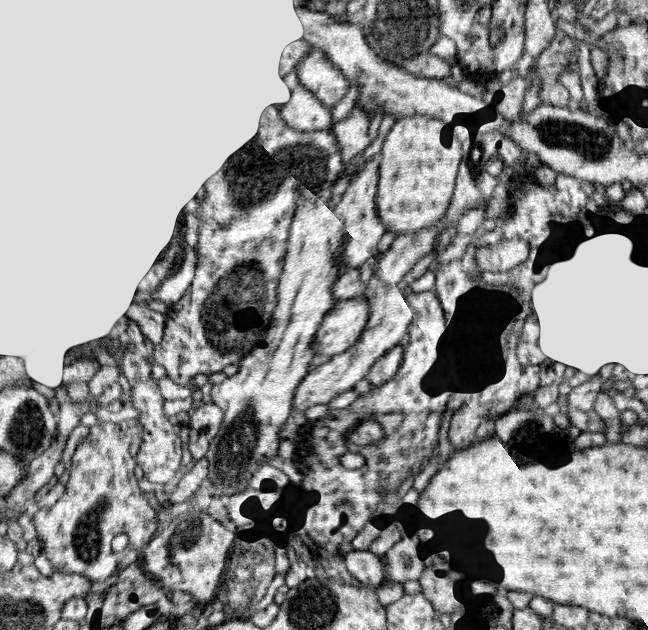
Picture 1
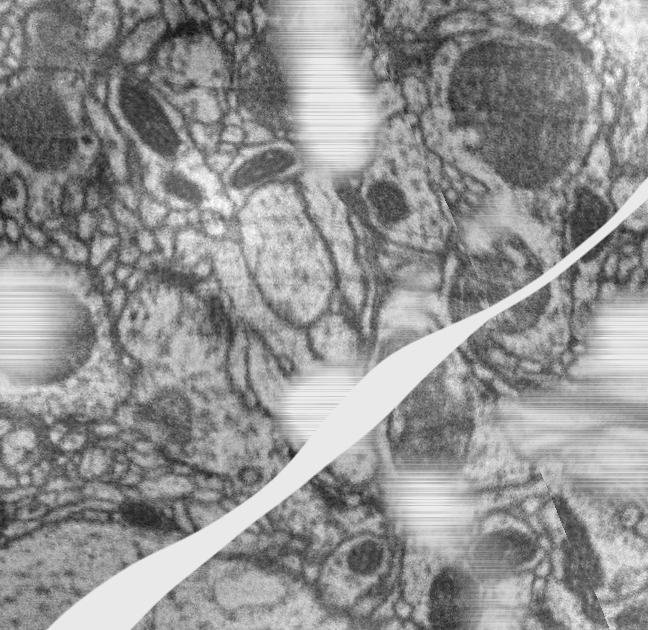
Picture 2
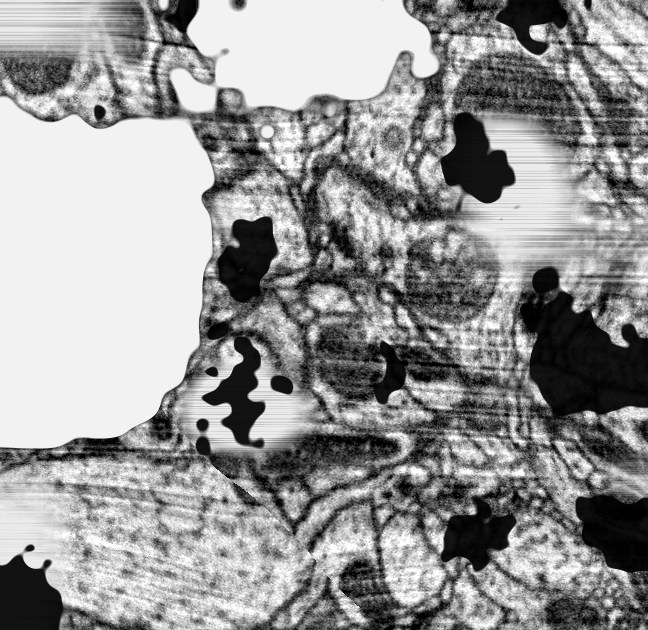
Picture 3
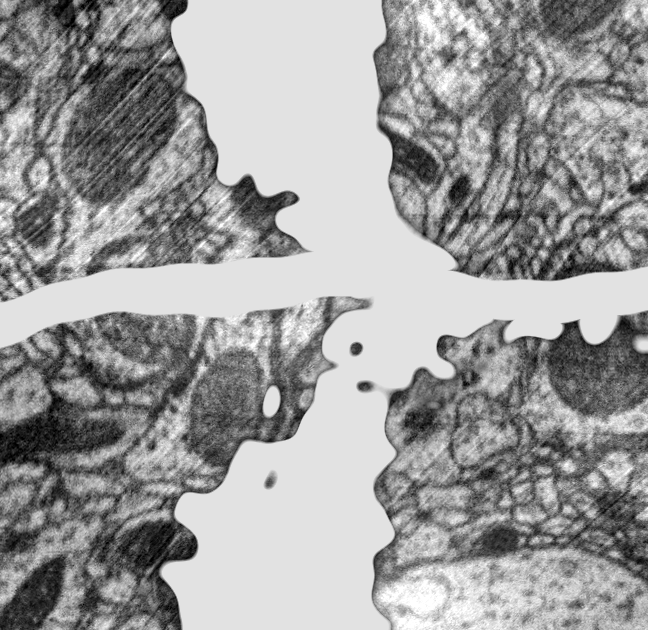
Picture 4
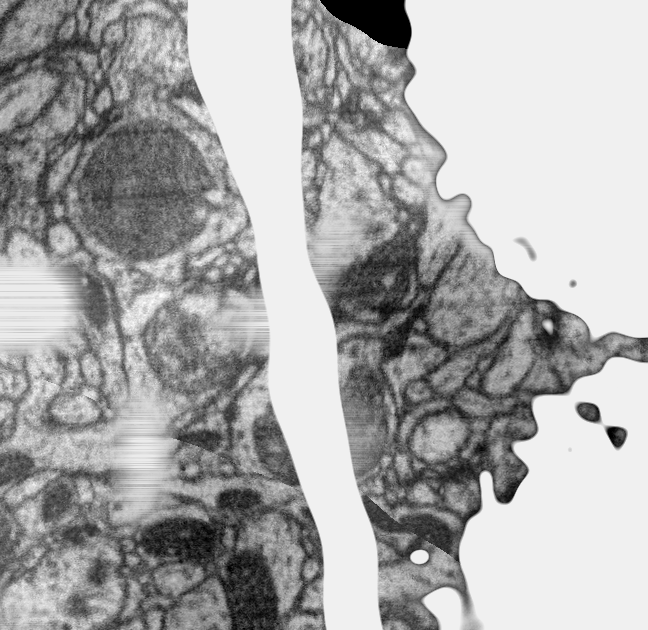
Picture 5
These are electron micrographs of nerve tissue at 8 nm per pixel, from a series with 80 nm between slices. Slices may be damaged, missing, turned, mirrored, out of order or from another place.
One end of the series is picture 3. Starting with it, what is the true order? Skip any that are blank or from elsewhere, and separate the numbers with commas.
3, 5, 2, 4, 1

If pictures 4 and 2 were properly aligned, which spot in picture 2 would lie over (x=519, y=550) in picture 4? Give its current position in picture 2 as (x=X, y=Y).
(x=118, y=526)

